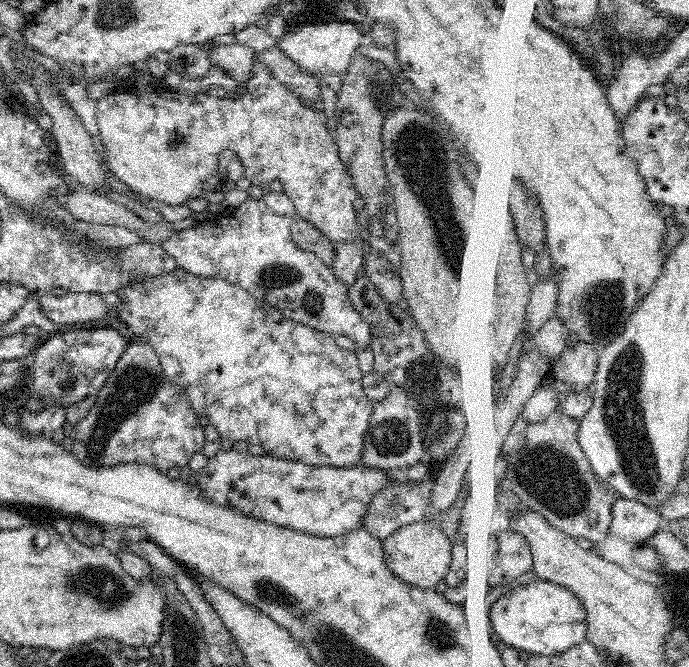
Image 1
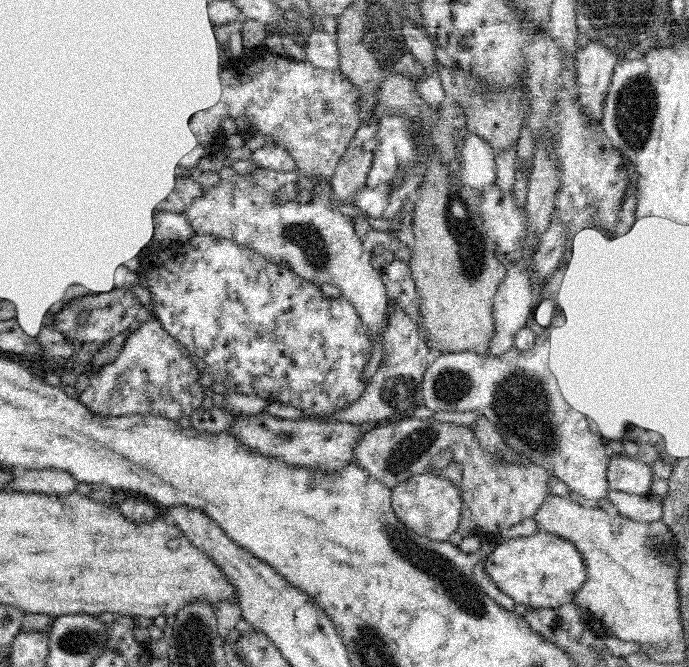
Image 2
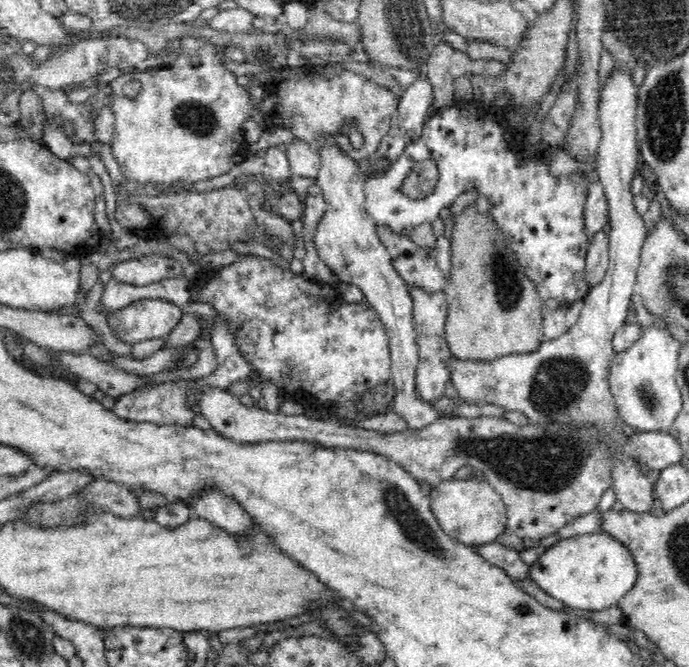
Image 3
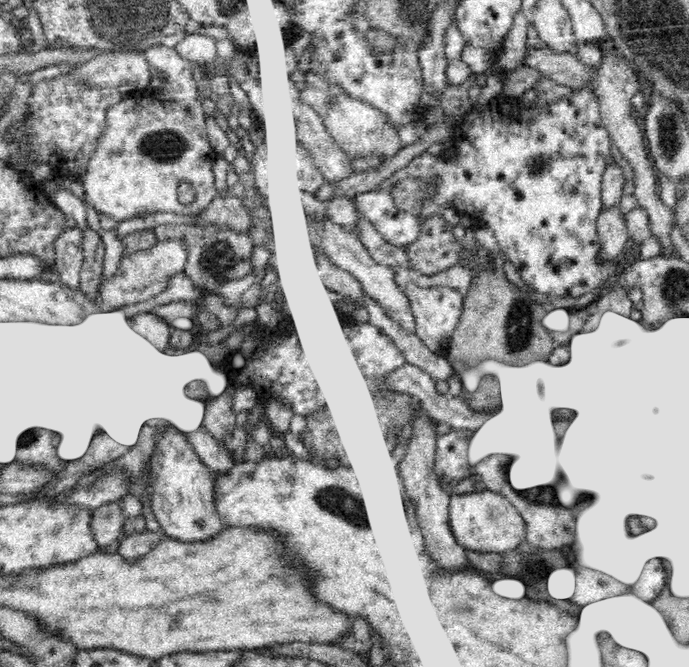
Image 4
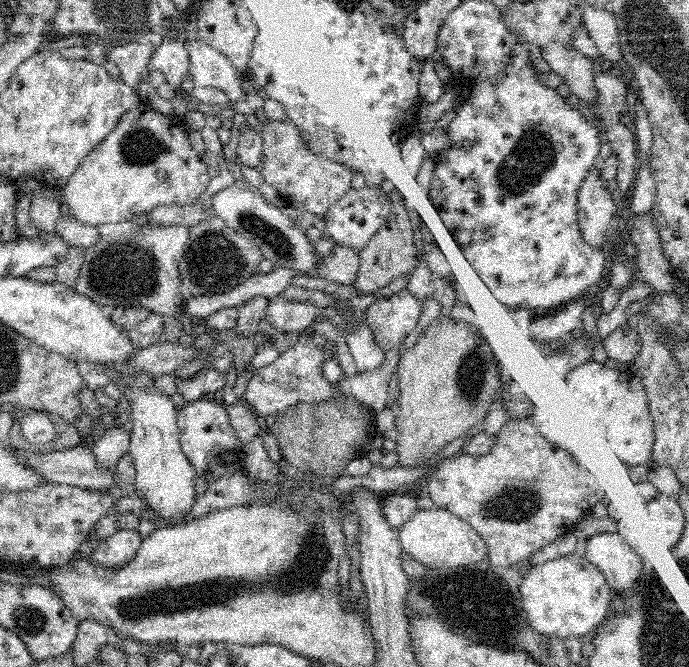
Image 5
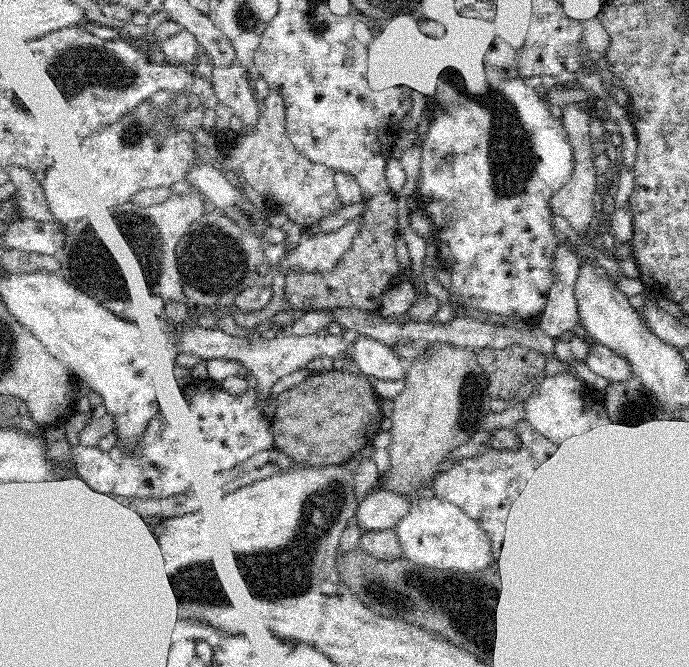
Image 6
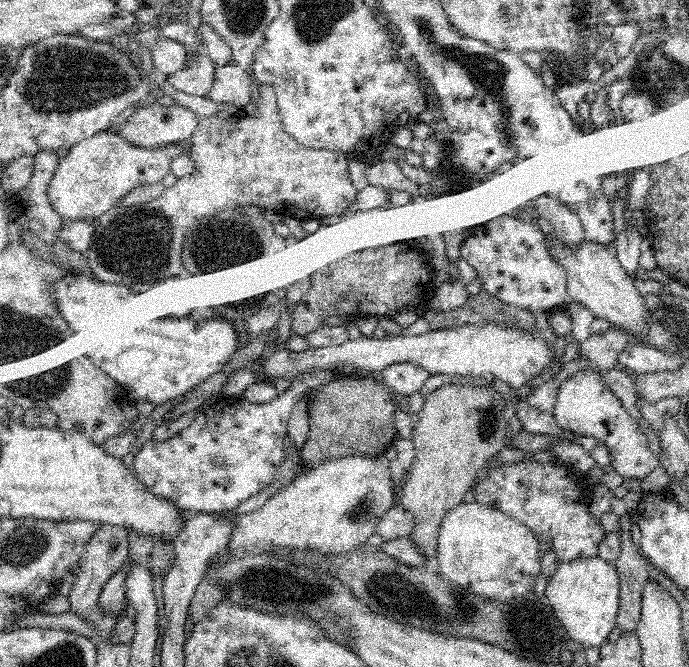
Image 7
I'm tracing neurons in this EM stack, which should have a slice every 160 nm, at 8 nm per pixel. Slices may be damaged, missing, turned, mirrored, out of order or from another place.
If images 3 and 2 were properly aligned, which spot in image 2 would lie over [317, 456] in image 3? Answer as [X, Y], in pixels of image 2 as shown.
[281, 446]

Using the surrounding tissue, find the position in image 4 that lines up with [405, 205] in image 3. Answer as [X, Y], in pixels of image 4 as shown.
[417, 218]

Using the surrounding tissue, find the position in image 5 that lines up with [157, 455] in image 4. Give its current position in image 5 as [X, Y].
[138, 453]

